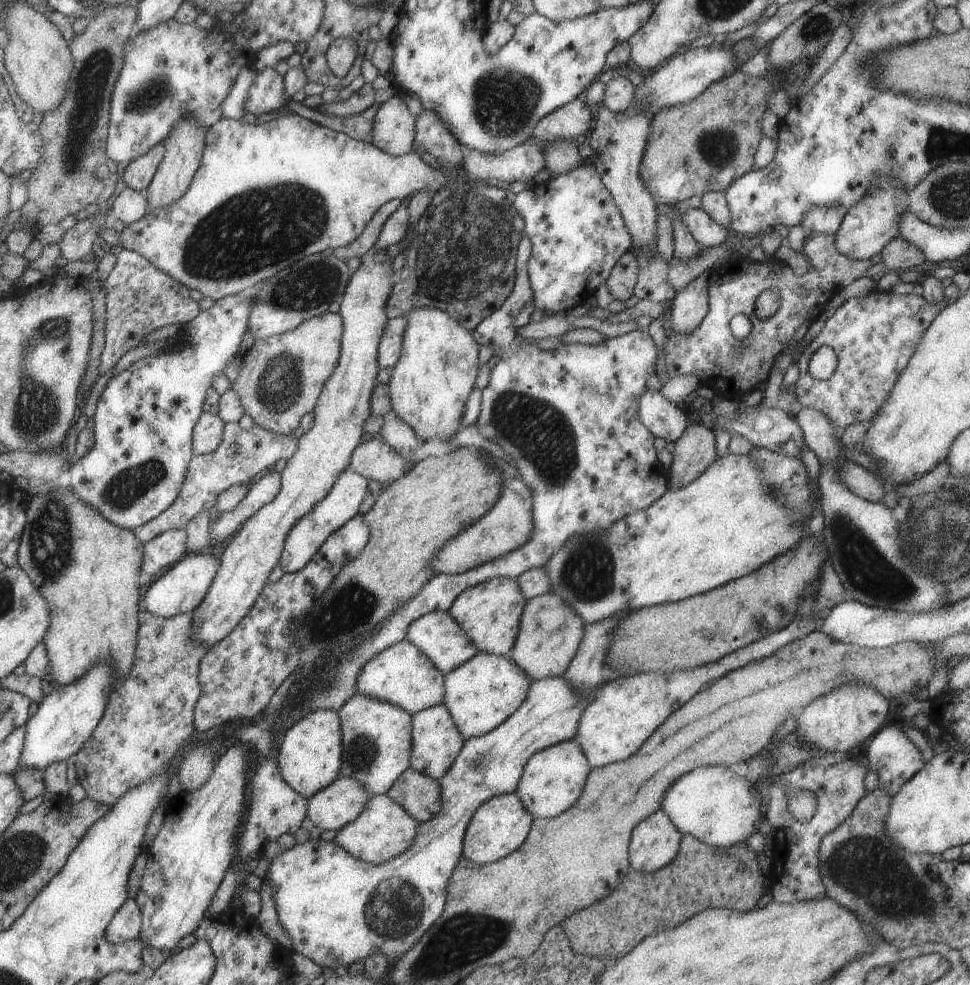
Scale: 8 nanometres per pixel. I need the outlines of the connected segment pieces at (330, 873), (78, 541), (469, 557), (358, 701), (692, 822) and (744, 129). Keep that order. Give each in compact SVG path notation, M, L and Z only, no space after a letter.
M563 675L532 681L525 700L509 718L486 734L463 740L455 761L438 781L439 811L427 822L418 824L413 842L395 858L389 858L382 864L365 863L349 856L334 841L324 842L321 839L308 839L277 854L269 864L266 878L269 878L273 889L278 922L291 940L290 953L301 954L322 968L334 969L339 964L348 967L353 962L363 962L365 956L373 952L381 952L387 960L397 960L405 950L409 950L443 911L447 882L462 857L463 836L475 810L499 794L513 793L523 766L533 752L574 739L577 720L595 690L599 690L599 685L589 694L583 694L567 684Z
M64 481L50 485L45 494L28 498L27 520L17 552L18 568L29 576L49 610L49 626L41 640L49 660L48 674L56 686L65 686L85 676L85 672L91 666L97 666L97 662L107 662L113 670L109 678L112 689L131 670L135 658L139 628L138 588L141 582L139 562L144 544L133 536L132 530L107 522L93 508L79 502L79 498L73 496Z
M477 448L477 454L481 456L481 460L485 464L489 464L491 468L495 468L499 472L499 478L501 478L501 492L499 492L499 498L497 502L490 507L487 514L483 514L476 522L473 522L471 526L467 526L465 530L459 532L457 536L453 536L451 540L447 540L441 550L437 552L436 556L429 558L429 570L433 577L438 574L445 575L457 575L471 568L480 566L481 564L490 562L495 558L500 558L509 554L511 550L523 546L527 540L529 540L529 534L531 534L531 494L529 488L525 486L518 469L509 462L503 462L503 460L497 460L495 456L491 458L489 452L485 450L479 450Z
M355 693L336 711L341 724L339 776L357 780L369 796L386 794L409 767L411 715L397 706Z
M701 766L693 772L681 776L663 796L661 808L670 824L681 834L690 835L714 848L724 848L735 844L745 843L747 836L756 832L755 824L762 819L763 812L759 810L760 799L754 794L752 784L745 778L733 774L729 768L723 766Z
M768 67L763 76L747 76L737 70L734 74L711 82L693 100L679 106L665 106L653 113L638 174L645 184L645 190L653 194L656 206L673 206L679 200L688 200L691 195L702 196L705 192L715 190L717 174L721 175L723 193L737 178L754 170L753 158L761 136L759 120L770 116L767 96L777 89L781 76Z

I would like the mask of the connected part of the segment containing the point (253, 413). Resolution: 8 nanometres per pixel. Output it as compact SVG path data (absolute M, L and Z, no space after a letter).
M326 311L320 316L301 322L294 330L253 342L253 346L242 357L241 370L238 371L235 382L231 384L231 389L237 394L243 406L244 414L253 419L253 424L281 435L290 435L298 428L299 420L305 414L312 413L323 384L337 366L342 330L341 314Z

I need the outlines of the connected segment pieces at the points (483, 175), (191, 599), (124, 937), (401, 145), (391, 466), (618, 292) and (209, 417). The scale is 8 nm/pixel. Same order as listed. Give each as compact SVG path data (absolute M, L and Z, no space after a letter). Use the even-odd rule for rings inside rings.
M533 139L504 152L484 154L461 145L461 166L471 177L481 180L516 181L532 185L532 178L545 167L542 143Z
M214 551L186 553L179 561L150 582L147 592L143 595L145 610L157 618L173 618L179 614L192 612L205 597L218 567L219 560Z
M127 898L105 926L105 940L109 944L121 944L138 939L141 931L141 914L133 898Z
M393 95L378 106L371 124L373 144L391 156L403 155L413 149L414 117L403 100Z
M380 438L361 442L350 457L348 467L367 481L379 483L401 478L412 465Z
M631 251L617 258L609 277L605 280L605 286L613 300L626 301L633 295L637 272L639 272L639 266Z
M203 411L193 426L193 455L205 455L213 452L221 441L223 426L223 420L217 414Z

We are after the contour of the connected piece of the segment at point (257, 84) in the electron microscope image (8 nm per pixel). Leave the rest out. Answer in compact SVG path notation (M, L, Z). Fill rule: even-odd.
M273 68L257 71L247 90L245 112L259 116L284 106L287 96L283 90L283 76L279 76Z

